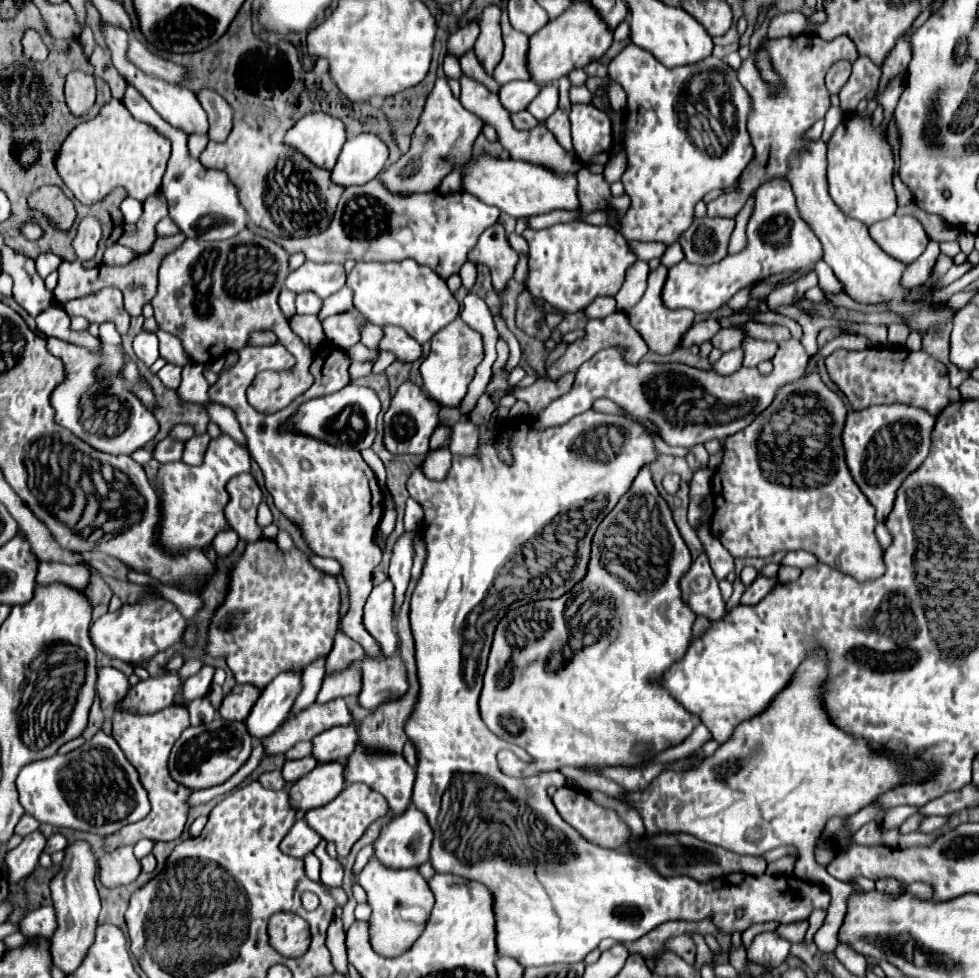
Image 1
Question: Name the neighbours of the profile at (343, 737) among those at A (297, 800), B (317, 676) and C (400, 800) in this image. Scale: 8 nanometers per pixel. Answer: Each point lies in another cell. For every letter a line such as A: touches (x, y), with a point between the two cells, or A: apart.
A: touches (328, 761)
B: apart
C: touches (352, 751)

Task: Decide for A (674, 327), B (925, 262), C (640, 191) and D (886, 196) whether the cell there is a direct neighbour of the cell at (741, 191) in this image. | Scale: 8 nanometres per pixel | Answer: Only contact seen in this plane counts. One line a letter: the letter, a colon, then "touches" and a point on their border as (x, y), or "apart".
A: apart
B: touches (900, 281)
C: touches (746, 126)
D: touches (832, 199)

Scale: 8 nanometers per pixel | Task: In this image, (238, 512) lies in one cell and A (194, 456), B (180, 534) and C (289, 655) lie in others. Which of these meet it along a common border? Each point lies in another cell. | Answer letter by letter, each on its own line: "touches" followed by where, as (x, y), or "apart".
A: apart
B: touches (228, 498)
C: touches (254, 541)

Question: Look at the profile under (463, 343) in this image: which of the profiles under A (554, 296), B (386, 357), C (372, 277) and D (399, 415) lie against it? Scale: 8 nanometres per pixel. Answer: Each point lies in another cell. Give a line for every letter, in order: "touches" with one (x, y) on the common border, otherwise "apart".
A: apart
B: apart
C: touches (442, 327)
D: touches (431, 396)

